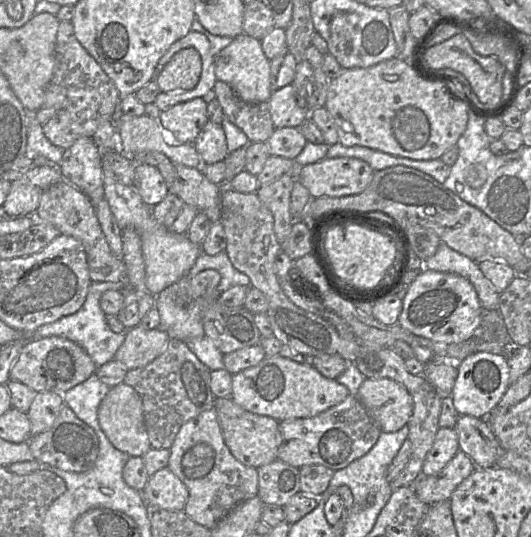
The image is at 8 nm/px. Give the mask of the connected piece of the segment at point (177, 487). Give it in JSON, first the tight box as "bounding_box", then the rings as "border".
{"bounding_box":[141,466,188,511],"border":[[[168,466],[150,476],[141,493],[146,504],[169,511],[183,511],[188,499],[187,487]]]}

